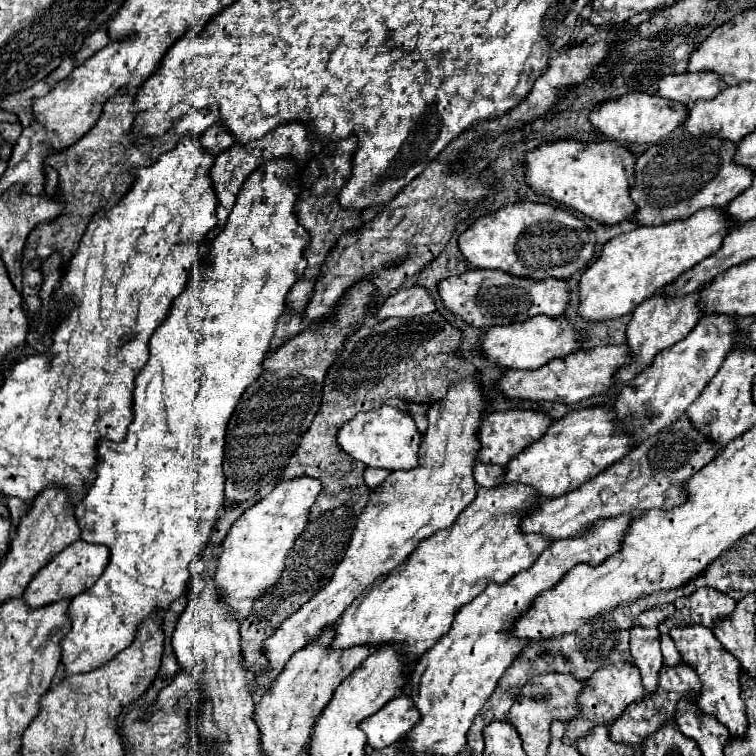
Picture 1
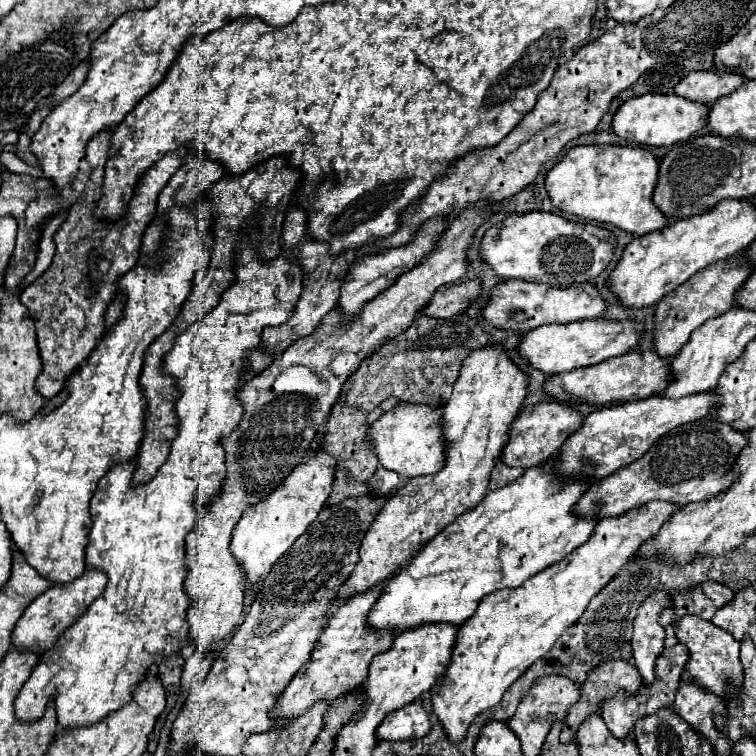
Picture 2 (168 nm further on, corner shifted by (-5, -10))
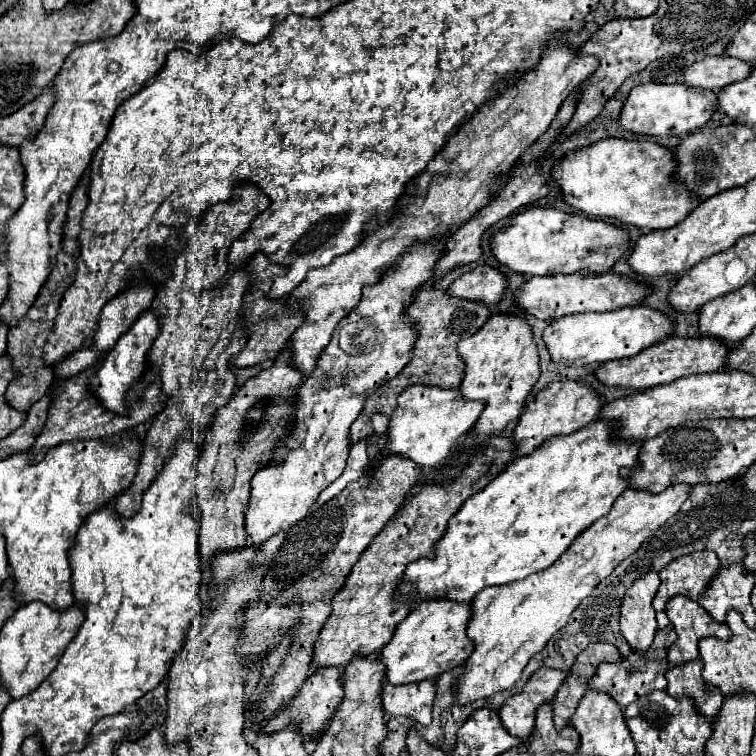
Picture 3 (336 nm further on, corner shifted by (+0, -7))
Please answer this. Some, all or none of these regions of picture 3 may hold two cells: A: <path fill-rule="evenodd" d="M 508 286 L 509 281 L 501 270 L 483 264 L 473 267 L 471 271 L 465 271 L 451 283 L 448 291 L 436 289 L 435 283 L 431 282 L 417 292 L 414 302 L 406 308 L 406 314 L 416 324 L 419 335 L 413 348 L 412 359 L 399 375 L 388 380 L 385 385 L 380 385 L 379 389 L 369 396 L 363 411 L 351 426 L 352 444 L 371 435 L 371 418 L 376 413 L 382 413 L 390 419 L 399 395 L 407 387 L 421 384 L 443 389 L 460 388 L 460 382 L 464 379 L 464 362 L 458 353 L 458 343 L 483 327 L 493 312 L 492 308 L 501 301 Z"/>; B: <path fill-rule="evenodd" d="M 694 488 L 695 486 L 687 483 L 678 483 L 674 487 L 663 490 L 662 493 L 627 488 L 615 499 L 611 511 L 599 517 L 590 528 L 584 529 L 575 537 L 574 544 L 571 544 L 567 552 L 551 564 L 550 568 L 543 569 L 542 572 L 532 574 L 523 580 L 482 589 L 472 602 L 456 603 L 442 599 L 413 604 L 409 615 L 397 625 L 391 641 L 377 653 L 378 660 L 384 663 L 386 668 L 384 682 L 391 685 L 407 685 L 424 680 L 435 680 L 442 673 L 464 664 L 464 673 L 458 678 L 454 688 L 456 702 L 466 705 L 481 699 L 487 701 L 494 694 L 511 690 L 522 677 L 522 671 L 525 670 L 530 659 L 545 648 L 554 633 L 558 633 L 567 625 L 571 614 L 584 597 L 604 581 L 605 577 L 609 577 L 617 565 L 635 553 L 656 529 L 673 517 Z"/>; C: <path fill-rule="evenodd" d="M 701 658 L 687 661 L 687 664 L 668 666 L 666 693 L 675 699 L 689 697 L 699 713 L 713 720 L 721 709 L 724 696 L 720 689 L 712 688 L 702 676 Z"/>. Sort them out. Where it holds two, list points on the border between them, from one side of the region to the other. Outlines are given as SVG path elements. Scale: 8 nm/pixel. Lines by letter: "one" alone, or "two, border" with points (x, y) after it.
A: two, border (447, 291), (462, 298), (479, 300), (491, 308)
B: two, border (472, 602), (466, 634), (473, 643), (473, 649), (464, 664)
C: one

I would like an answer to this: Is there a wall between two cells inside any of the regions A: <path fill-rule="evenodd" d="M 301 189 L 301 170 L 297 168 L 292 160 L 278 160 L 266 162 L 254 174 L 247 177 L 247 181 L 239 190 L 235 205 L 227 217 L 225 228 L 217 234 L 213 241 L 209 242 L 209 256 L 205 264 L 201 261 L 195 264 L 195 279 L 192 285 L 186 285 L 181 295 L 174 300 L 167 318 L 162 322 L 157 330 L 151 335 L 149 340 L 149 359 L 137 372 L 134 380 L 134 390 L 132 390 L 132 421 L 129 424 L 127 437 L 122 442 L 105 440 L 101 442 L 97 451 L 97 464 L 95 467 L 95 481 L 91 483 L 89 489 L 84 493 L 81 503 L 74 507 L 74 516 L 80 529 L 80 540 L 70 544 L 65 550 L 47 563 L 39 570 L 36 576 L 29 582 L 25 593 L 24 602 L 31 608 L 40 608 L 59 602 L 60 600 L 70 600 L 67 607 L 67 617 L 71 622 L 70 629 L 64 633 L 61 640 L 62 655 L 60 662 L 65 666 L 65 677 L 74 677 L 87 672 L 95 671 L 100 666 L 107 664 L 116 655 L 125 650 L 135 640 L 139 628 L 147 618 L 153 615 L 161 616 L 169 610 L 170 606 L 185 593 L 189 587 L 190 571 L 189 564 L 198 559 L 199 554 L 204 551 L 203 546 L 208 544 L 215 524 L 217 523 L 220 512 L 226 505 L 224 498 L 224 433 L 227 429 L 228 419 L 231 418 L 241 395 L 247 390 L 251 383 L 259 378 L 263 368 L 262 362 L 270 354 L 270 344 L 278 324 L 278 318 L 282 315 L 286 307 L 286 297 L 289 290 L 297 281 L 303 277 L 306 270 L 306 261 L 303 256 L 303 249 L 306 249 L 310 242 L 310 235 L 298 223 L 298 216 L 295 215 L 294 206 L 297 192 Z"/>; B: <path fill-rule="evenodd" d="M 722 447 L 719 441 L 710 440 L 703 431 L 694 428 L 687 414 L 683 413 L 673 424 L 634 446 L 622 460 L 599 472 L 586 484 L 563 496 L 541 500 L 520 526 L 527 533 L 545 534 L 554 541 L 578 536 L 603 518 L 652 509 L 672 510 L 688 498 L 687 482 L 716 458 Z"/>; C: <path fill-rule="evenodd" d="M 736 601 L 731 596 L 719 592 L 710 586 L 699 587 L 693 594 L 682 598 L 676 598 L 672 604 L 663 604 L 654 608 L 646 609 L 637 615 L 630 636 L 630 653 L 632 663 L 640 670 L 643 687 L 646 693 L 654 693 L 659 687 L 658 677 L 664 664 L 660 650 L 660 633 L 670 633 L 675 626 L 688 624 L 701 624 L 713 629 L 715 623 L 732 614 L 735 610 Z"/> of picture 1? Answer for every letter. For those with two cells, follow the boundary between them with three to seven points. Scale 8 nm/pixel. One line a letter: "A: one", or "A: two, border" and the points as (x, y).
A: two, border (80, 539), (103, 544), (108, 549), (108, 562), (94, 583), (70, 601)
B: one
C: two, border (673, 603), (674, 612), (657, 626), (660, 632)

